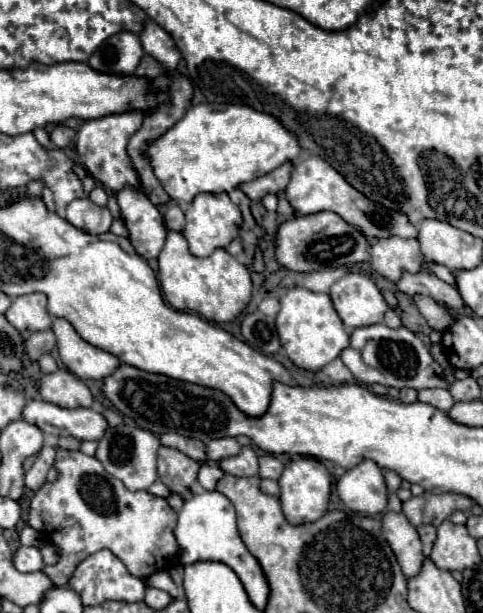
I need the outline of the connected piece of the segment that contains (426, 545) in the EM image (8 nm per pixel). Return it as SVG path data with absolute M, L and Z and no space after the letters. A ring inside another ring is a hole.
M429 524L419 526L417 532L419 532L419 538L421 538L421 542L423 542L423 554L429 556L431 546L433 546L433 542L435 542L435 538L437 538L437 532L435 532L435 528L429 526Z

